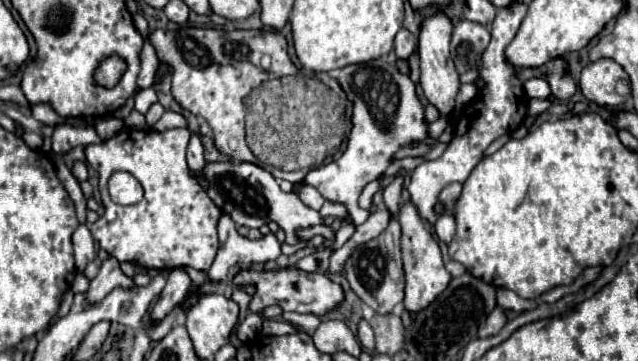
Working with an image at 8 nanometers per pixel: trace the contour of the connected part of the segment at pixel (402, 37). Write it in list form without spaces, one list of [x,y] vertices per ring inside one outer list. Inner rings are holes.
[[[400,29],[394,41],[394,51],[398,59],[408,59],[416,51],[416,41],[408,29]]]

